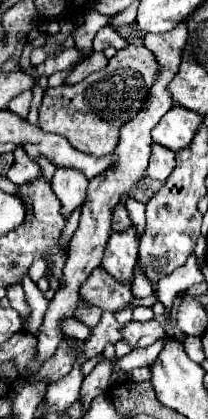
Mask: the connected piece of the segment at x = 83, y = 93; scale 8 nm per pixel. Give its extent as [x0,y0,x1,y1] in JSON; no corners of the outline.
[38,43,156,157]

